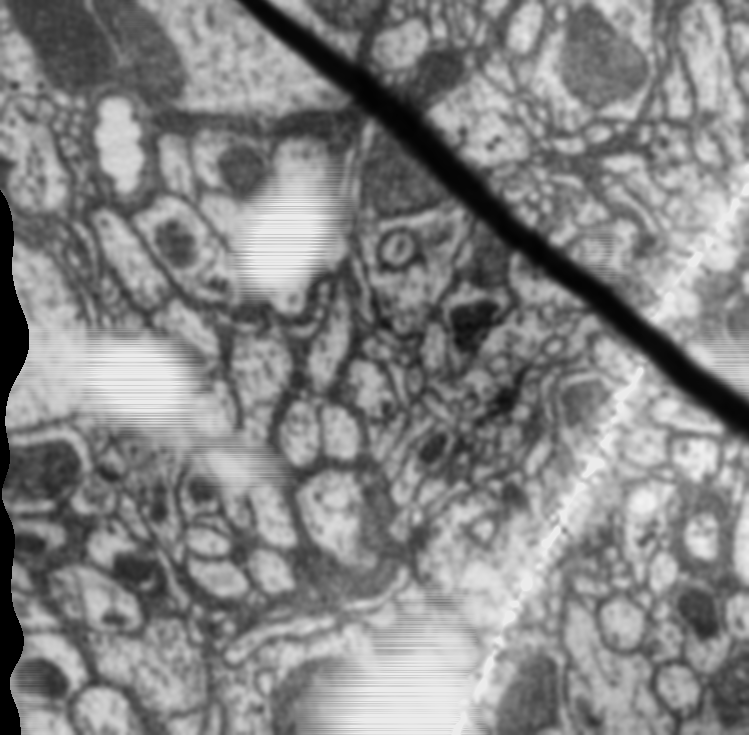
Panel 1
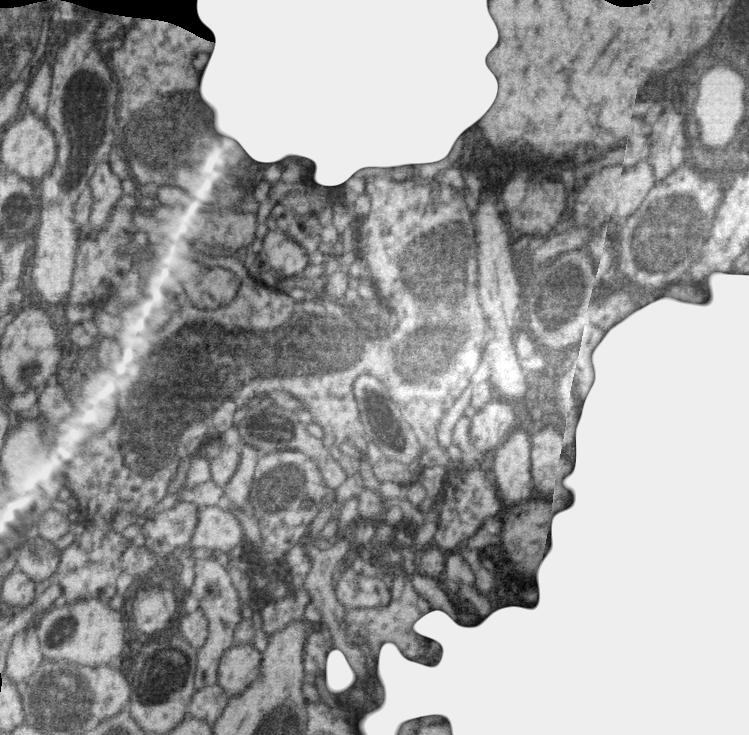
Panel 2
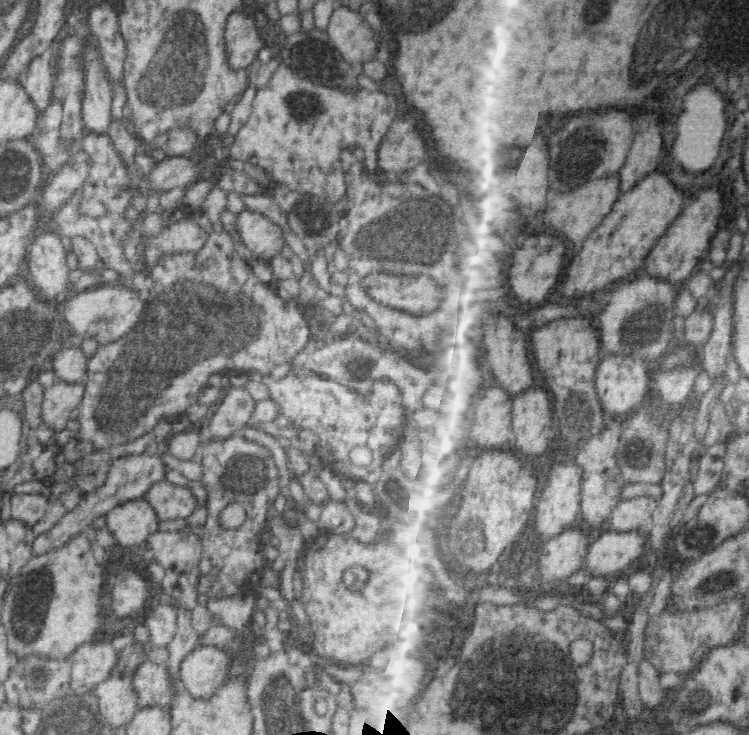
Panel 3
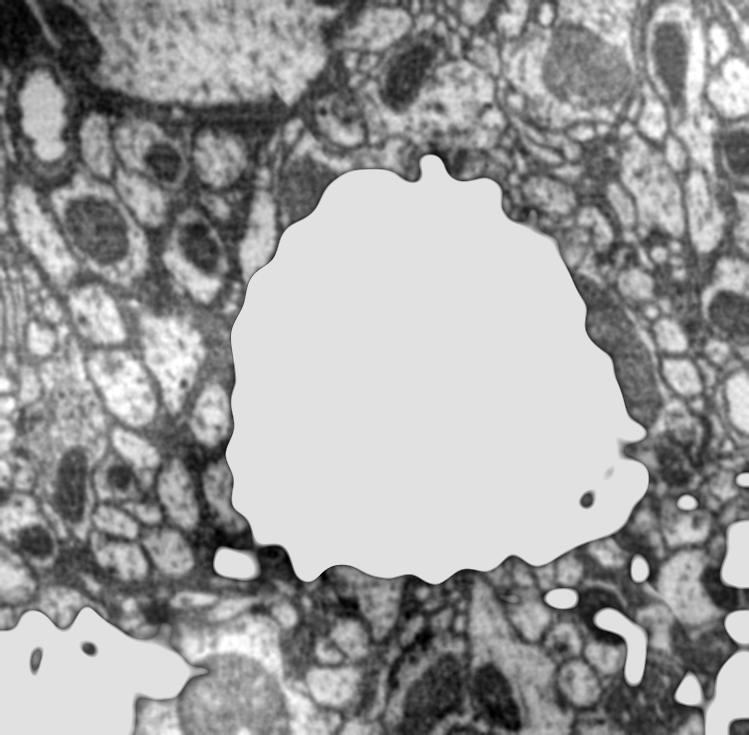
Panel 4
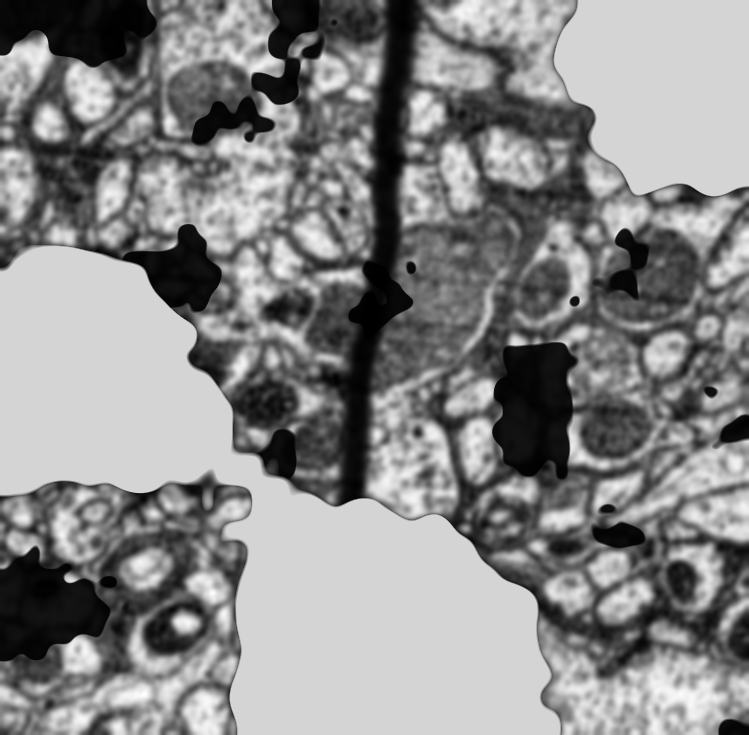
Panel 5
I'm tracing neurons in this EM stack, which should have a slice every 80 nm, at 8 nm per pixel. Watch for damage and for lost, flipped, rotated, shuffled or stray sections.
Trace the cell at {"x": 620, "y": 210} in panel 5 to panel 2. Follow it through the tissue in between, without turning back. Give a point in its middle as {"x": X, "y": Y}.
{"x": 626, "y": 193}

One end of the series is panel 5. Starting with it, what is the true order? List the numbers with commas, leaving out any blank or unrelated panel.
5, 2, 4, 1, 3

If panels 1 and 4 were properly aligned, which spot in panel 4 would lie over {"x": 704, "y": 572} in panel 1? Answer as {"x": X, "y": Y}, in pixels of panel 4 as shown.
{"x": 608, "y": 583}

